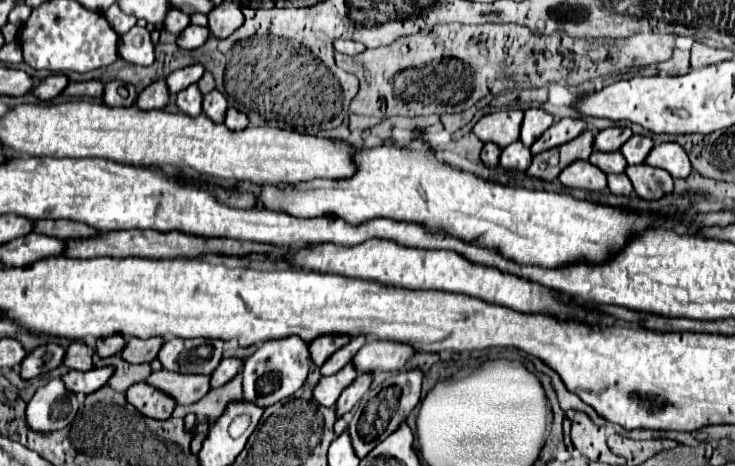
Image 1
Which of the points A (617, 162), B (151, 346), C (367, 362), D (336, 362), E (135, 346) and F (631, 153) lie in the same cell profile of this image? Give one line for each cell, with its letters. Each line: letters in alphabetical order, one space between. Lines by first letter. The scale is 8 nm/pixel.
A
B E
C
D
F

